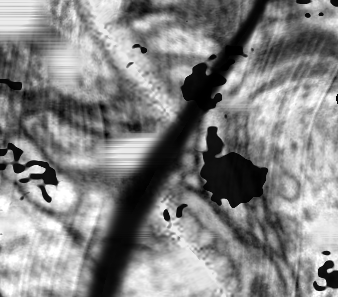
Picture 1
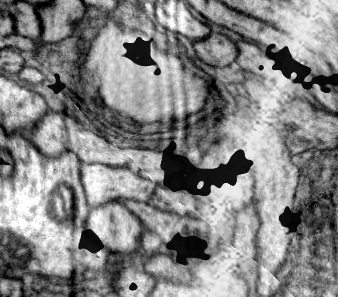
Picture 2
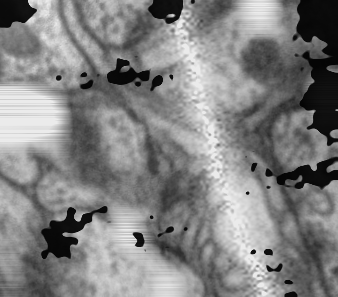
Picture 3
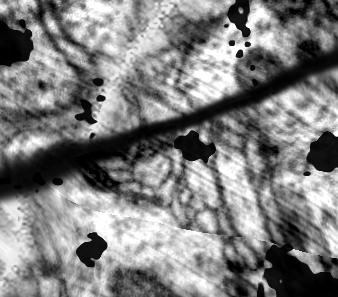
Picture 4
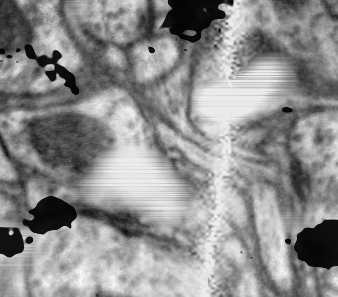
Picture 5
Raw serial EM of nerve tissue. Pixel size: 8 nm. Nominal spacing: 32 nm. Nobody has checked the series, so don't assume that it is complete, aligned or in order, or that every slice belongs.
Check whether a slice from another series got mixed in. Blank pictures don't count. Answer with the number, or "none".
2

